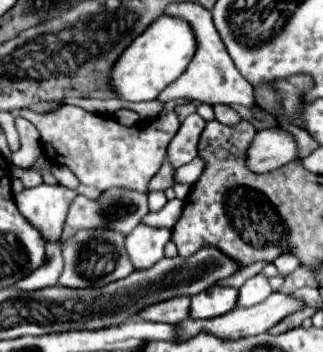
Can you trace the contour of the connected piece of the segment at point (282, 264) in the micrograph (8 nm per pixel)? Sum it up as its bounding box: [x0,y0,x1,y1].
[273,253,301,277]

